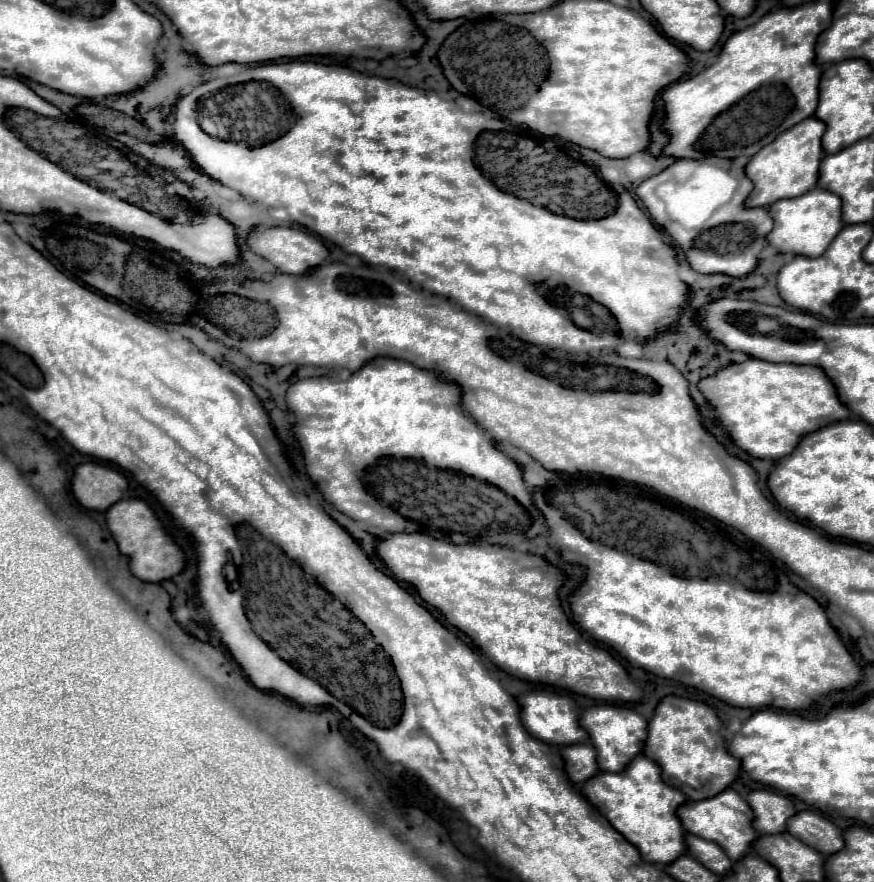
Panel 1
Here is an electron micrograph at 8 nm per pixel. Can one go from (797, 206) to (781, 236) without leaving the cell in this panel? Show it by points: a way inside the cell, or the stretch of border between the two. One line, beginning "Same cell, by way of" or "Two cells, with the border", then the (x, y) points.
Same cell, by way of (795, 221)

